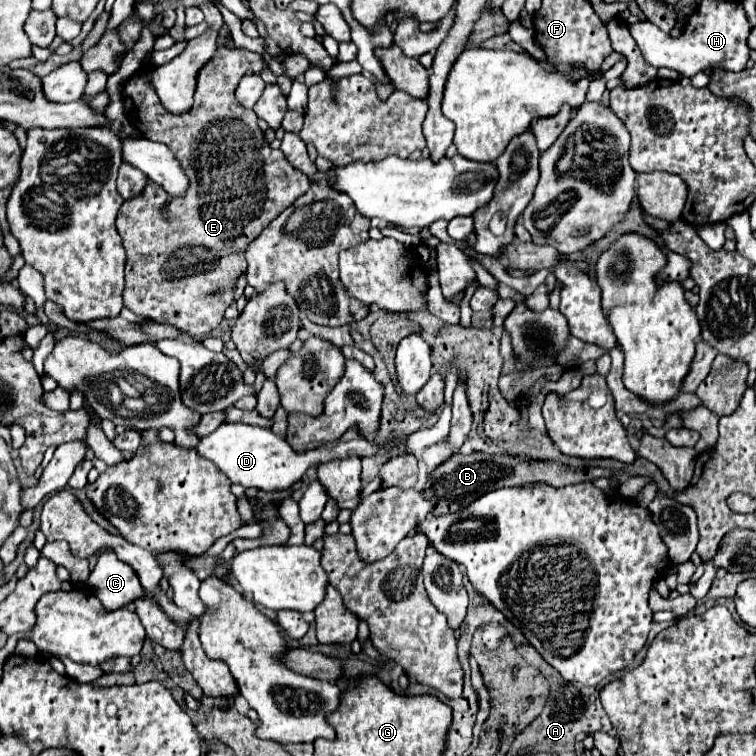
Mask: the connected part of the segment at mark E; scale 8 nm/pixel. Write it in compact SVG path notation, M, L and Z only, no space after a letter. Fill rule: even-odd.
M218 46L214 56L202 66L196 78L194 106L186 114L170 114L162 108L158 94L150 82L154 66L144 66L144 70L134 72L122 86L124 108L128 112L130 124L150 140L166 144L180 166L184 168L190 184L182 200L158 200L158 196L146 196L146 188L140 196L134 196L122 204L118 210L116 228L124 240L126 248L126 288L124 306L138 316L150 318L160 324L172 324L186 330L190 336L204 338L210 334L224 318L224 310L234 302L232 286L236 278L246 270L246 242L254 234L262 232L280 212L284 212L298 196L310 188L308 176L294 168L282 150L270 148L264 132L258 128L254 112L246 110L234 98L234 88L246 72L260 72L264 62L260 54L244 48ZM168 202L170 218L164 220L158 208Z

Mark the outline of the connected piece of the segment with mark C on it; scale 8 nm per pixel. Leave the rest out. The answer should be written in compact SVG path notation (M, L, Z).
M112 550L100 554L98 564L88 578L88 586L108 610L122 608L142 594L142 584L136 572L126 562L118 560Z

